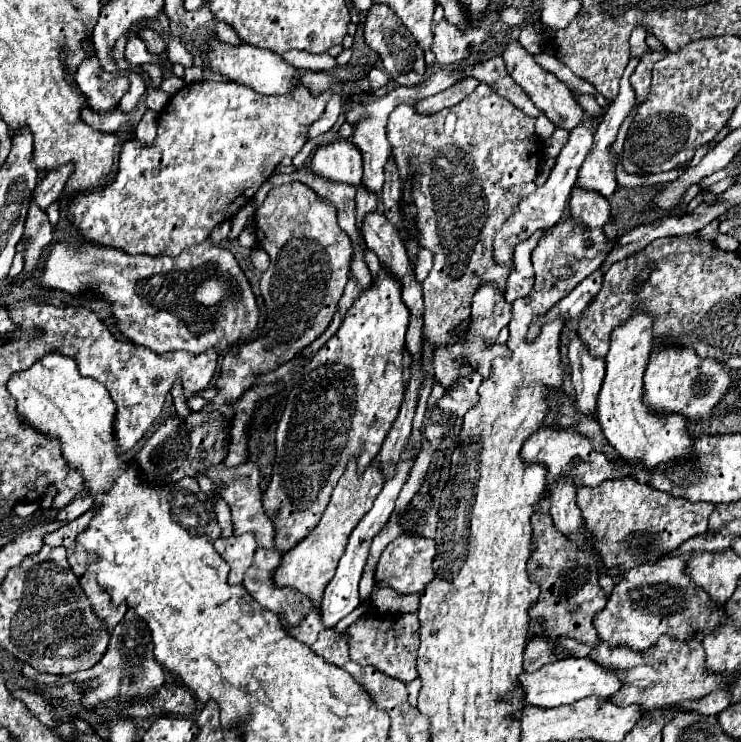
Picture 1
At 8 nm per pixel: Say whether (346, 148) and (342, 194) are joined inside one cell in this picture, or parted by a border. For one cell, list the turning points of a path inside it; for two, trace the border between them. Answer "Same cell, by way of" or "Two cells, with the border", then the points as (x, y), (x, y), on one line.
Two cells, with the border (310, 164), (315, 175), (331, 179), (331, 181), (356, 186)

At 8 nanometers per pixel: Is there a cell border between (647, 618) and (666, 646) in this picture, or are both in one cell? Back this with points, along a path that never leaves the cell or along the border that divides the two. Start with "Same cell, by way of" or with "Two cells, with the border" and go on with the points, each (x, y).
Two cells, with the border (600, 638), (609, 645), (628, 645), (635, 651), (647, 651), (662, 636), (679, 638), (681, 641), (702, 641)

